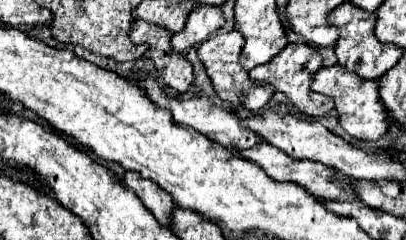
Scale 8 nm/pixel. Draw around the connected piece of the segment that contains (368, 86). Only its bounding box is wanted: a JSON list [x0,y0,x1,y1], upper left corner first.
[312,65,390,141]

